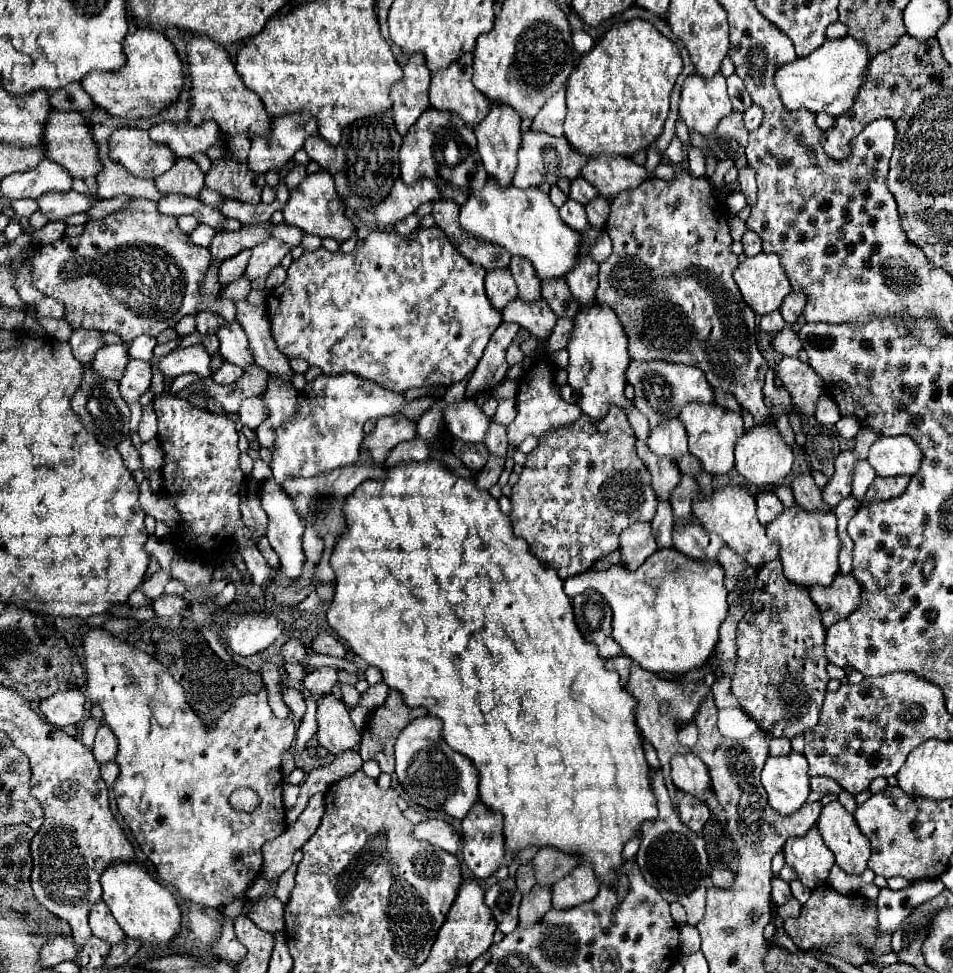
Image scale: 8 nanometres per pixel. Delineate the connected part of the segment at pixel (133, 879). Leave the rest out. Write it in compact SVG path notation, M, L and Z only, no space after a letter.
M114 864L110 866L102 878L102 900L108 904L112 916L116 918L118 926L124 934L132 940L140 940L142 946L152 948L166 948L172 938L180 932L180 908L172 896L172 892L156 882L148 870L140 864Z

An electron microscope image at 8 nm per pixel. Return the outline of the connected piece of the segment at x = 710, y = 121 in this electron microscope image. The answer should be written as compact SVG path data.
M718 72L712 78L688 76L680 96L680 120L688 130L710 136L718 122L732 114L732 102L726 94L726 78Z

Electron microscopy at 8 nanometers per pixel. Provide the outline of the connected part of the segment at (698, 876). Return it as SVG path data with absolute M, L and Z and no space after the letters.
M652 770L652 788L658 798L658 820L644 822L640 830L640 850L636 854L636 862L640 866L640 872L644 880L654 886L666 902L678 902L686 910L686 922L690 926L696 926L704 916L704 904L706 904L706 884L704 878L708 876L710 858L706 852L704 838L696 832L692 832L688 826L684 826L672 808L668 790L664 786L664 778L660 772Z

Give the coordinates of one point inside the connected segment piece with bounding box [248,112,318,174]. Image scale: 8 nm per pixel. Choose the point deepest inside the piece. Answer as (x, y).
(288, 134)

